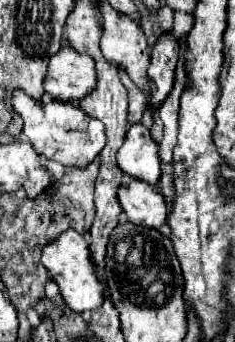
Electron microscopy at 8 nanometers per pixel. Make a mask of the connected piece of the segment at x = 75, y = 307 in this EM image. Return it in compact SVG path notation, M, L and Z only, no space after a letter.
M65 231L63 235L59 235L55 241L51 241L43 249L41 261L47 267L51 279L59 285L61 295L71 311L75 311L75 313L95 311L95 309L99 309L99 305L103 305L105 285L99 281L99 277L95 273L95 263L91 261L89 245L83 235L79 235L77 231Z

